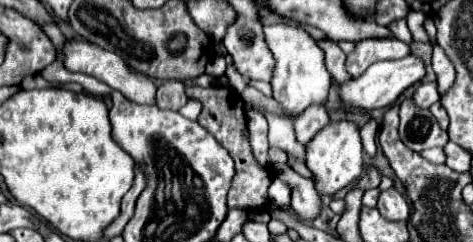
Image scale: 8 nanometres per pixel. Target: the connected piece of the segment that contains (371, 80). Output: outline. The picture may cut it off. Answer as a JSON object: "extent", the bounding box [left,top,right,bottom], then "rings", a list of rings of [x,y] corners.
{"extent":[341,56,425,110],"rings":[[[405,56],[401,60],[385,60],[373,64],[365,74],[359,78],[353,78],[345,84],[341,84],[341,100],[345,106],[355,106],[363,110],[373,110],[373,108],[385,108],[391,106],[403,90],[413,86],[415,82],[421,82],[425,78],[425,64],[417,56]]]}

